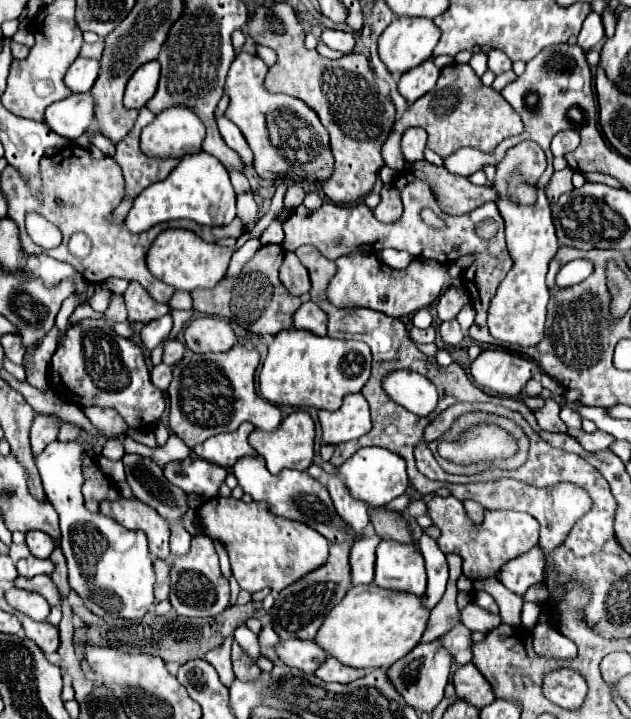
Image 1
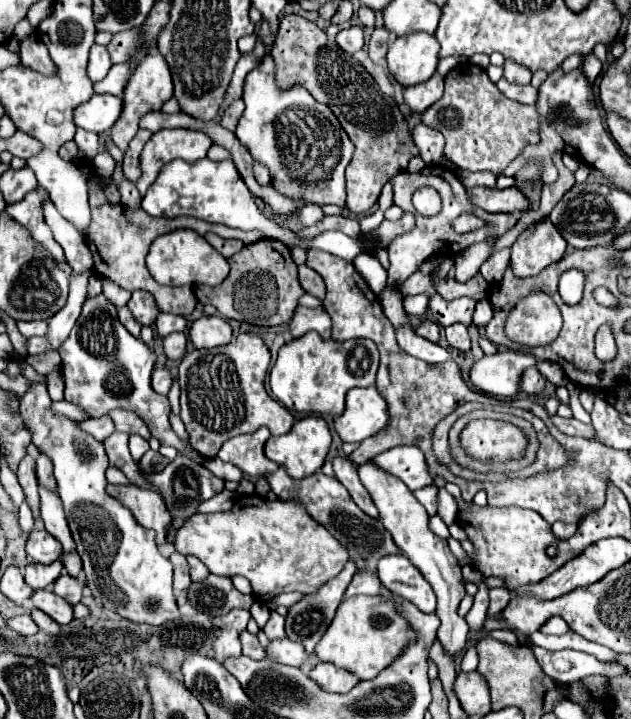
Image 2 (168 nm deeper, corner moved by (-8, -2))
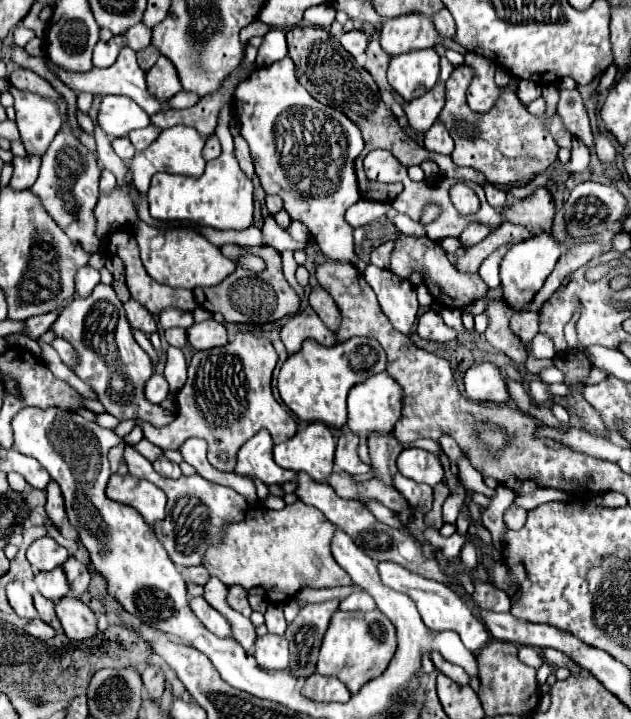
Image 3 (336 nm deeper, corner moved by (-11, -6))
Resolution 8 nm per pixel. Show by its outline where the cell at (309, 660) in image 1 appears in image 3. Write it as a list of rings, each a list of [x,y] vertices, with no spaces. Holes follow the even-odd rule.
[[[265,634],[255,640],[255,652],[253,652],[257,664],[267,670],[285,670],[289,660],[289,648],[287,640],[277,634]]]

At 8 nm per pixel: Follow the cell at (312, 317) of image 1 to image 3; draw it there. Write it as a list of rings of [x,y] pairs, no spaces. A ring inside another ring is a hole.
[[[307,306],[305,310],[291,316],[285,322],[285,326],[281,328],[281,342],[285,344],[289,354],[299,352],[303,340],[307,340],[307,338],[313,338],[323,346],[333,346],[337,342],[333,332],[321,322],[321,318],[315,314],[315,310],[311,306]]]

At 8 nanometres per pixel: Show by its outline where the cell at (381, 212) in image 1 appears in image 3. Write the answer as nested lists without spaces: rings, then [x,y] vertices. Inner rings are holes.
[[[399,236],[397,246],[391,254],[391,270],[399,278],[409,278],[413,272],[419,272],[423,278],[423,284],[429,288],[433,300],[443,308],[465,308],[473,304],[475,300],[483,298],[487,294],[487,284],[481,280],[479,274],[463,274],[459,272],[449,260],[445,250],[429,240],[429,238],[413,238],[413,236]]]

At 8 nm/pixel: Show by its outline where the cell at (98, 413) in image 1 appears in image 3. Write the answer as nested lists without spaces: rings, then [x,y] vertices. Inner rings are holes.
[[[237,332],[235,340],[225,344],[225,346],[217,346],[217,348],[209,348],[209,350],[201,350],[193,354],[193,360],[189,364],[189,376],[185,386],[177,392],[175,396],[175,404],[177,404],[177,416],[171,424],[163,426],[163,428],[155,428],[148,422],[139,422],[139,426],[145,432],[145,438],[149,442],[153,442],[155,446],[163,448],[163,450],[177,450],[181,448],[181,444],[189,438],[189,436],[199,436],[205,438],[209,444],[209,452],[207,452],[207,460],[223,472],[233,472],[235,470],[235,460],[237,460],[237,452],[239,448],[253,438],[261,428],[267,428],[273,442],[281,444],[289,438],[295,436],[297,432],[297,422],[293,420],[293,416],[273,398],[271,392],[271,378],[273,378],[273,370],[277,366],[277,352],[273,348],[273,344],[267,338],[257,338],[251,332]],[[219,452],[227,452],[229,460],[221,462],[219,460]]]

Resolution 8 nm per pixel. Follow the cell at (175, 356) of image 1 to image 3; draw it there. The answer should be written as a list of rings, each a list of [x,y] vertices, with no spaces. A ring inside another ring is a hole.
[[[169,328],[165,330],[165,338],[171,346],[177,346],[177,348],[183,348],[187,344],[187,334],[183,328]]]

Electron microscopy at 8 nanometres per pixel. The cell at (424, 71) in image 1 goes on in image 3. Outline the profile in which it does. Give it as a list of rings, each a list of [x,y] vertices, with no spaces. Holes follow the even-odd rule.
[[[437,84],[435,88],[431,88],[431,92],[427,92],[427,96],[421,96],[419,100],[405,106],[409,126],[415,132],[427,132],[437,122],[443,106],[445,106],[445,86]]]

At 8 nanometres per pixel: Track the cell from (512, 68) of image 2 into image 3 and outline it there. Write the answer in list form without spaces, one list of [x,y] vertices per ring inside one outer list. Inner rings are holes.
[[[521,80],[517,88],[517,96],[527,106],[541,96],[541,86],[535,86],[535,82],[529,82],[529,80]]]

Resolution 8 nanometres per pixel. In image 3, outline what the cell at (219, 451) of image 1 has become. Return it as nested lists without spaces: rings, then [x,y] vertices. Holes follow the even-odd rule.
[[[261,430],[255,438],[251,438],[237,456],[235,472],[241,476],[255,476],[267,486],[283,484],[297,478],[297,472],[285,470],[273,460],[273,440],[267,430]]]

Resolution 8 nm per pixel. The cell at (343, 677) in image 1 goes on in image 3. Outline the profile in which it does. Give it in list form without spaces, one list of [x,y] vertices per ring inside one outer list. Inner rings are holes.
[[[317,672],[305,680],[303,694],[313,702],[347,702],[351,698],[349,690],[337,678],[327,678]]]

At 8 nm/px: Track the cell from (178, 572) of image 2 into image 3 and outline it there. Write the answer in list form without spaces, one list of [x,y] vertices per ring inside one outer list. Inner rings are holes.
[[[195,566],[195,568],[187,568],[187,574],[185,574],[189,580],[197,582],[197,584],[205,584],[209,580],[209,572],[203,568],[203,566]]]

